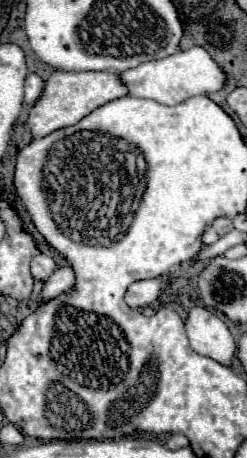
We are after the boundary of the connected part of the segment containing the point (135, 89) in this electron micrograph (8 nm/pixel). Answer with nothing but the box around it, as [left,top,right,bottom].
[120,46,228,106]

